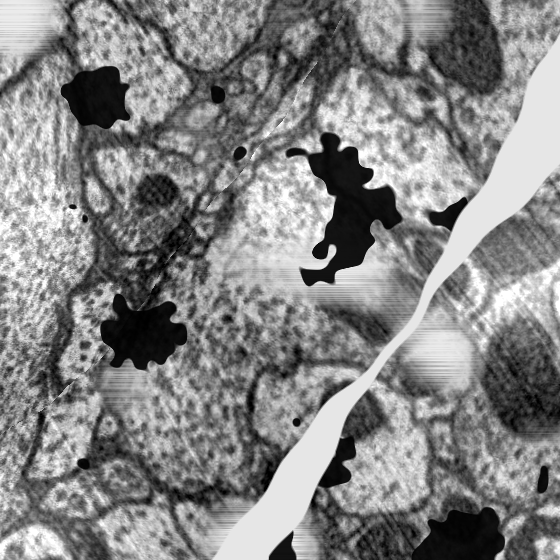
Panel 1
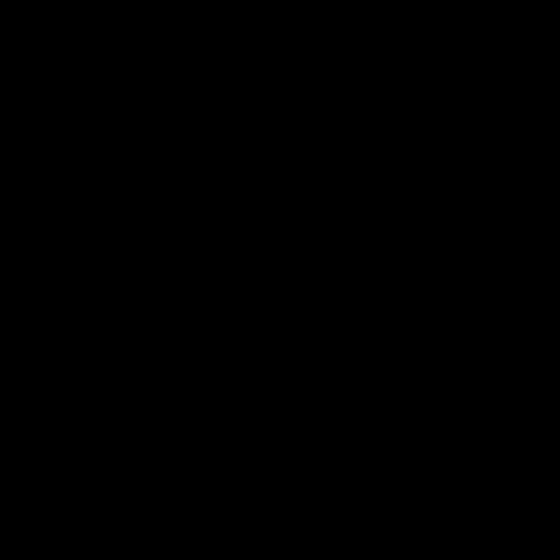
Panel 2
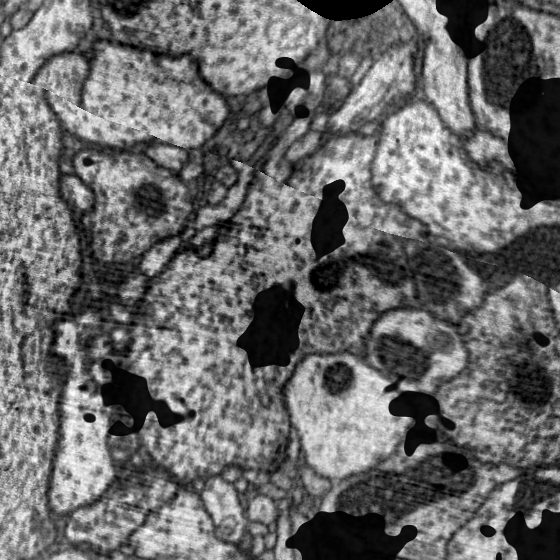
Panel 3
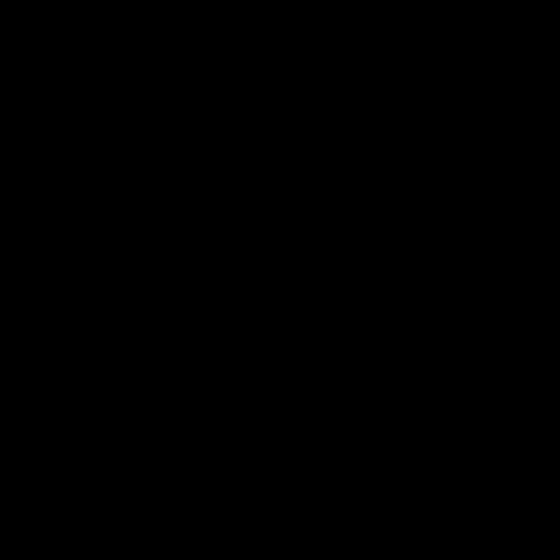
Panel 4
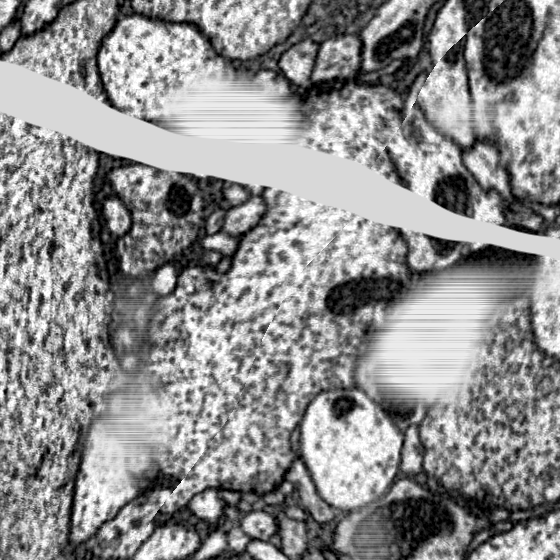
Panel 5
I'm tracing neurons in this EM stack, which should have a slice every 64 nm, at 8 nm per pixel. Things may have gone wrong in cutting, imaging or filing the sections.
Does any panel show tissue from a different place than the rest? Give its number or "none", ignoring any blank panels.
none

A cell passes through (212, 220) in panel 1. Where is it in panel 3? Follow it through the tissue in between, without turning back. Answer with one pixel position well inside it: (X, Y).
(204, 237)

